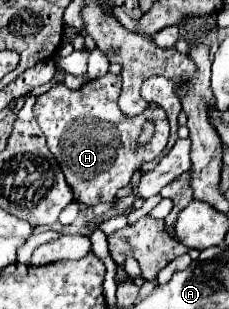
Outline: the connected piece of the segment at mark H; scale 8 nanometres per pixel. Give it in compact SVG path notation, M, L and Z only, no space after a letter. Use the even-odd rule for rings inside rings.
M106 73L94 81L86 81L86 85L76 91L56 85L48 93L40 95L34 105L36 121L48 139L48 149L66 177L66 183L74 193L74 201L82 205L114 201L116 191L130 183L132 173L140 169L140 163L156 159L168 143L170 127L161 107L128 117L122 115L122 111L116 111L118 95L120 85L116 83L116 75ZM148 119L156 125L154 137L148 145L138 147L138 135Z

